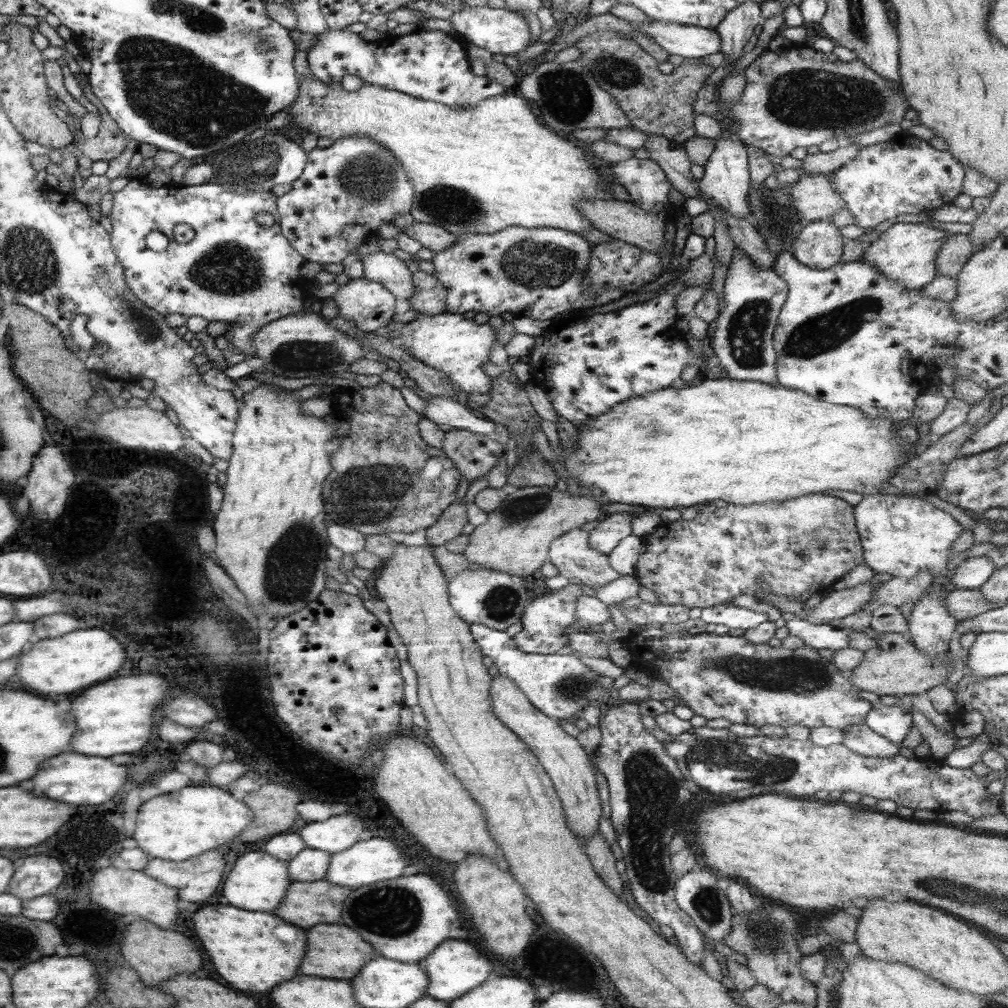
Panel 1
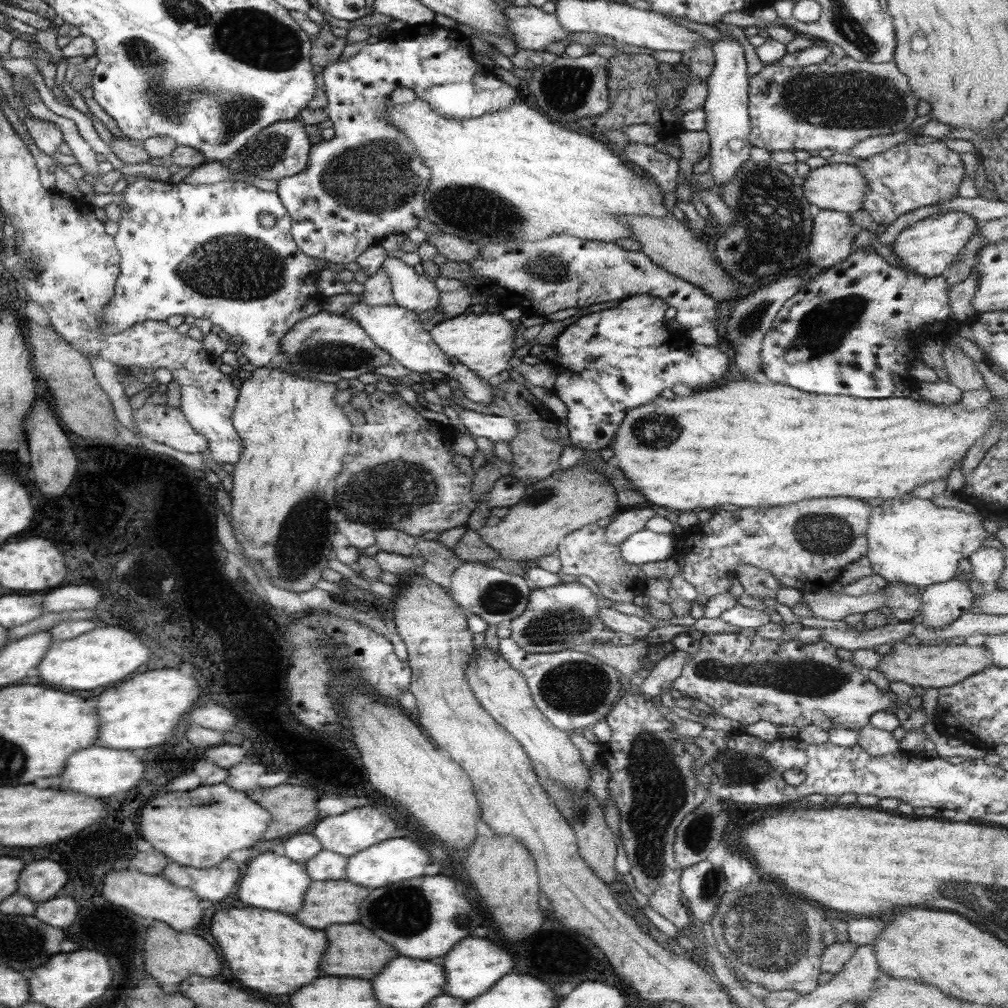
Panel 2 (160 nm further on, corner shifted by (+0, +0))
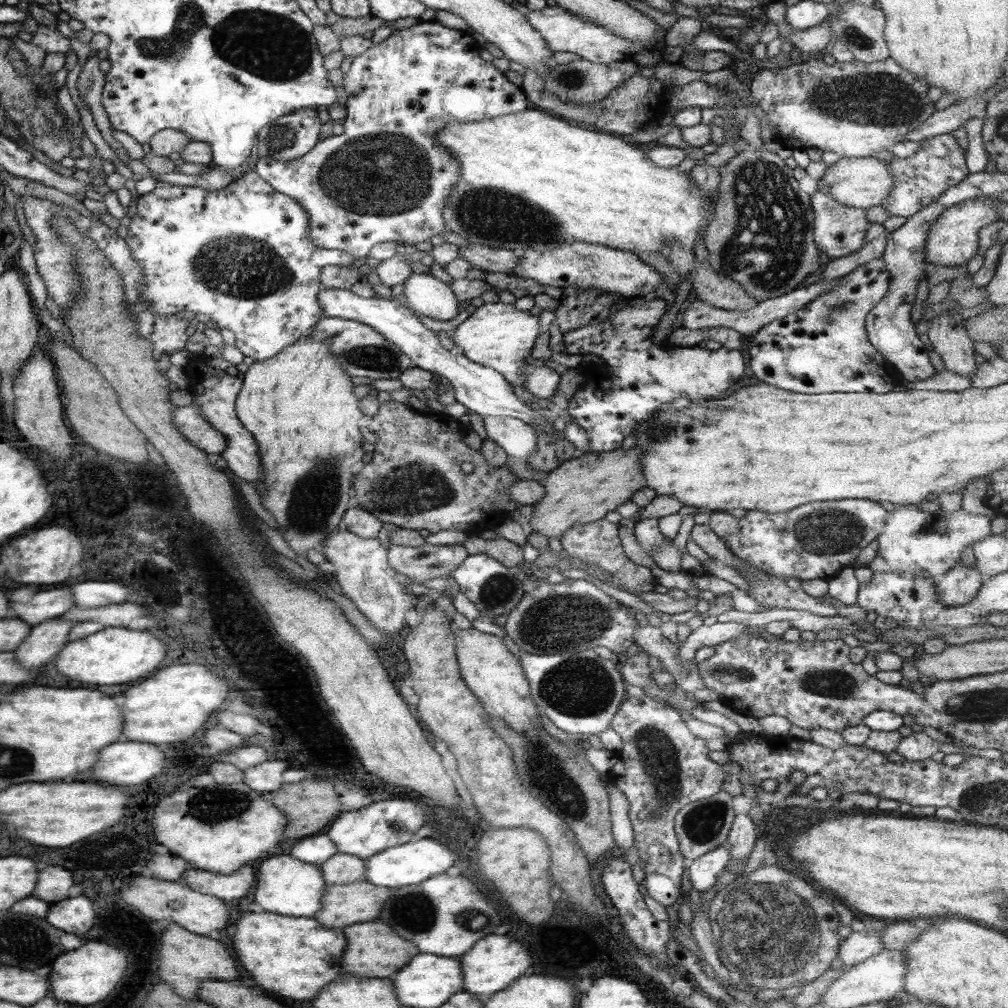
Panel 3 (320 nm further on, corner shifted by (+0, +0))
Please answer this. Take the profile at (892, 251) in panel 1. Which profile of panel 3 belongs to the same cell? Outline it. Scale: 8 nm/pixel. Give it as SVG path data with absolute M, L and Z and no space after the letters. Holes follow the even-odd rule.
M998 196L968 199L947 208L930 227L926 240L926 260L935 266L958 266L967 264L977 255L979 232L981 228L1001 219L995 202L1001 202Z

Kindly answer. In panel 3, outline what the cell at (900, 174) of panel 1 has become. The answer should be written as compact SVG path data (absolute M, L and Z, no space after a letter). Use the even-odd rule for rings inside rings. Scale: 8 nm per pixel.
M960 133L939 134L928 138L924 146L907 158L894 157L887 162L894 186L888 198L881 204L891 216L908 218L932 204L938 196L968 176L969 170L965 161L965 141Z

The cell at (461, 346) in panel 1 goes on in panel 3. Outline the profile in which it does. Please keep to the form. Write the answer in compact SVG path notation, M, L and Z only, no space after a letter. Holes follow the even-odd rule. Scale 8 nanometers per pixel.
M485 304L472 309L469 318L449 333L454 345L463 350L463 355L470 361L497 370L506 377L510 384L522 386L525 383L525 362L531 356L532 347L540 336L539 316L518 310L515 304Z

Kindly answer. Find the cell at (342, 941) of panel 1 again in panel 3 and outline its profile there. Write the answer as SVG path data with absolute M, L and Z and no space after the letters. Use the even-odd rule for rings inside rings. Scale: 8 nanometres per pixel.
M372 921L346 926L344 928L348 946L342 956L342 970L354 974L354 976L368 976L368 978L392 978L402 966L410 962L412 956L418 954L418 948L412 942L406 942L404 938L398 938L394 929L384 922Z

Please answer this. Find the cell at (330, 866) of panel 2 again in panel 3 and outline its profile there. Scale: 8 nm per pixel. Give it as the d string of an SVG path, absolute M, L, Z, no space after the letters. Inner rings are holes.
M336 853L320 866L328 885L352 884L365 880L365 859L353 854Z

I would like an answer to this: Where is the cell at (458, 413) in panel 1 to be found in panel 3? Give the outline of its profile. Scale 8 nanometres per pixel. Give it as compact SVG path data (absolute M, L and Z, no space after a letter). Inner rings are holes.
M484 416L487 438L497 442L513 462L524 462L537 450L537 432L532 425L506 416Z

